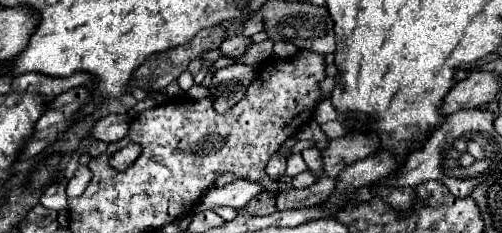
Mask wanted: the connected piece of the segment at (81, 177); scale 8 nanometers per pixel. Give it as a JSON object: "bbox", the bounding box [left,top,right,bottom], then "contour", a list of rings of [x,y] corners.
{"bbox":[67,166,91,198],"contour":[[[79,166],[77,172],[73,174],[73,178],[71,178],[69,184],[67,184],[67,196],[69,196],[69,198],[81,196],[83,190],[87,188],[89,180],[91,180],[91,170],[89,170],[87,166]]]}

